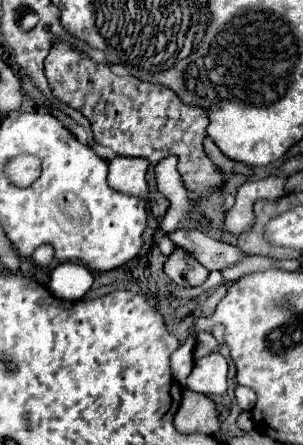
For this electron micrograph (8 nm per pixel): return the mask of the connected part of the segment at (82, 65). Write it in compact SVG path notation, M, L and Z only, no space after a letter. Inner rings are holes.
M59 40L54 41L54 52L46 58L44 76L58 100L86 114L98 144L108 146L118 156L146 158L150 166L156 166L162 158L172 154L178 156L178 170L192 200L208 198L224 184L222 174L202 148L208 126L206 112L182 104L170 88L142 82L134 76L116 76L108 64L94 64L84 52ZM82 76L86 76L86 80L82 80Z

